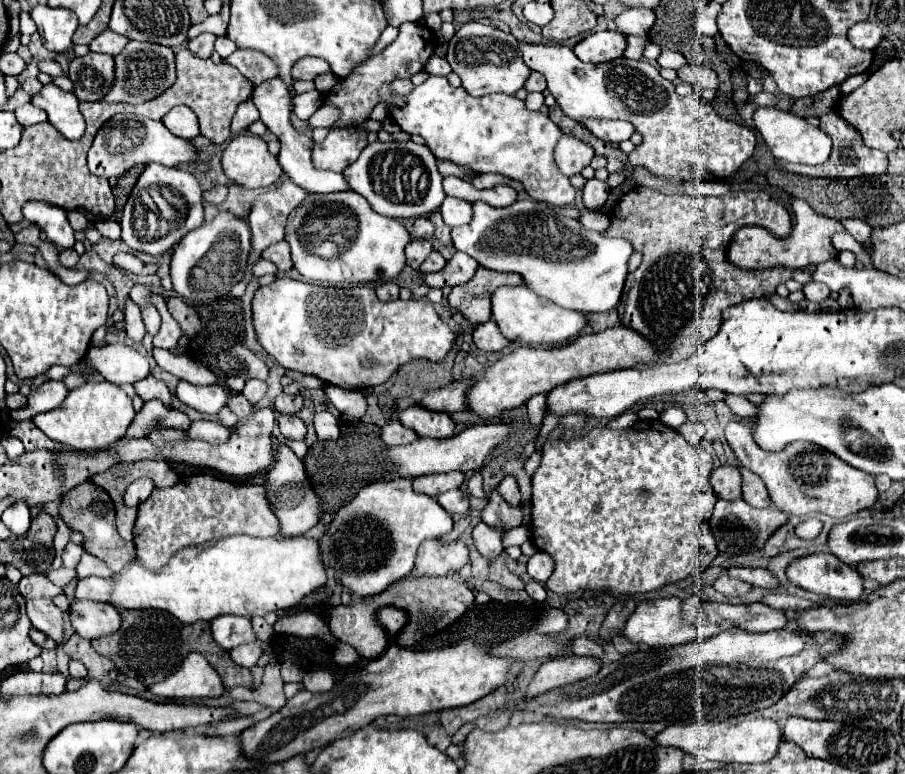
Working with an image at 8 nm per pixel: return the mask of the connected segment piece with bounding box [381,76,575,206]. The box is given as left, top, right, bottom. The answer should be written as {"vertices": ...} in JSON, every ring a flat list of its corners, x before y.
{"vertices":[[429,76,409,96,395,96,389,84,385,84,381,88,381,102,387,104,389,116,401,130,423,136,437,158,467,166,475,174,497,172,519,180,533,200,551,206,569,206,573,202,575,188,553,160,555,144,563,132,549,116,527,110,523,100,507,94,475,98,465,88,453,88,445,76]]}

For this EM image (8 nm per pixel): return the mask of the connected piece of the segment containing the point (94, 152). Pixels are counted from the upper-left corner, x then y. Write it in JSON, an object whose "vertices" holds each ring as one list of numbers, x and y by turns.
{"vertices":[[117,114,109,118,97,132,91,148,89,148,89,170,95,176,113,178,121,176,135,164,163,164,163,166,179,166,187,162,197,160,197,148,191,144,191,140,173,136,163,122,155,122,151,118,139,116,139,114]]}

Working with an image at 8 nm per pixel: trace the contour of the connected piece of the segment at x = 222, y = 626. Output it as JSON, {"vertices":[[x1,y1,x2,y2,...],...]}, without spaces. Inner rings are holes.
{"vertices":[[227,614,227,616,219,616,211,620,211,634,213,634,213,640,225,650,233,650,235,646,257,642,251,620,243,616]]}

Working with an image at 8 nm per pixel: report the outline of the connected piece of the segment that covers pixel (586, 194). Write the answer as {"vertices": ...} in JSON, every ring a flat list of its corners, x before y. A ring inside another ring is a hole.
{"vertices":[[591,178,583,186,583,204,587,210,599,210,609,196,609,188,605,182]]}

